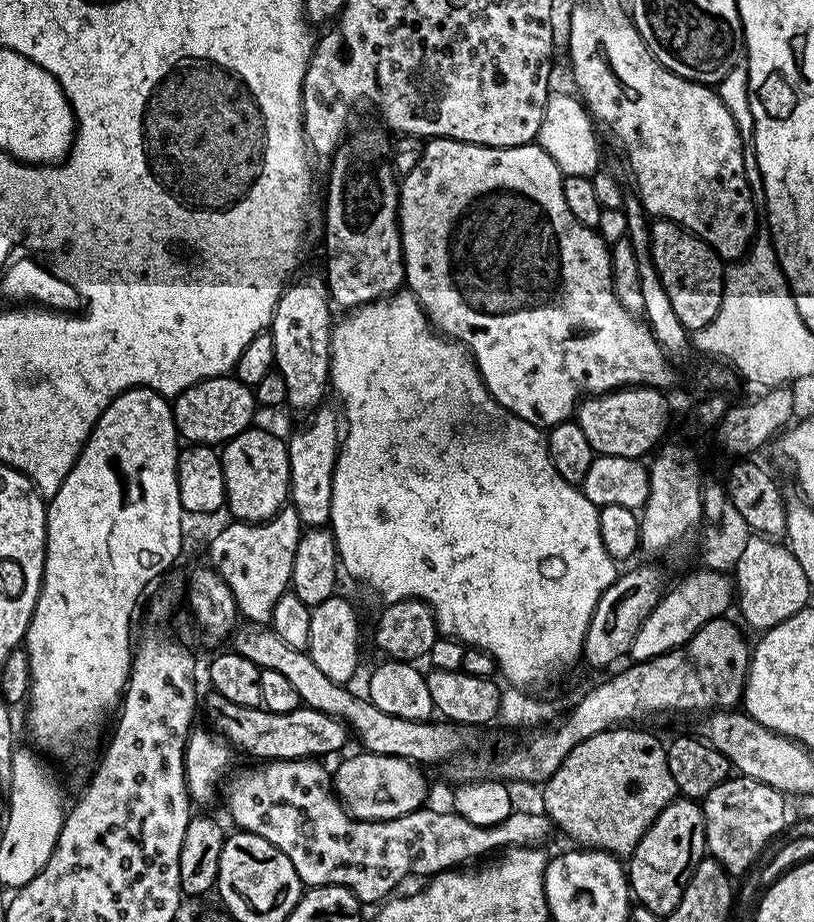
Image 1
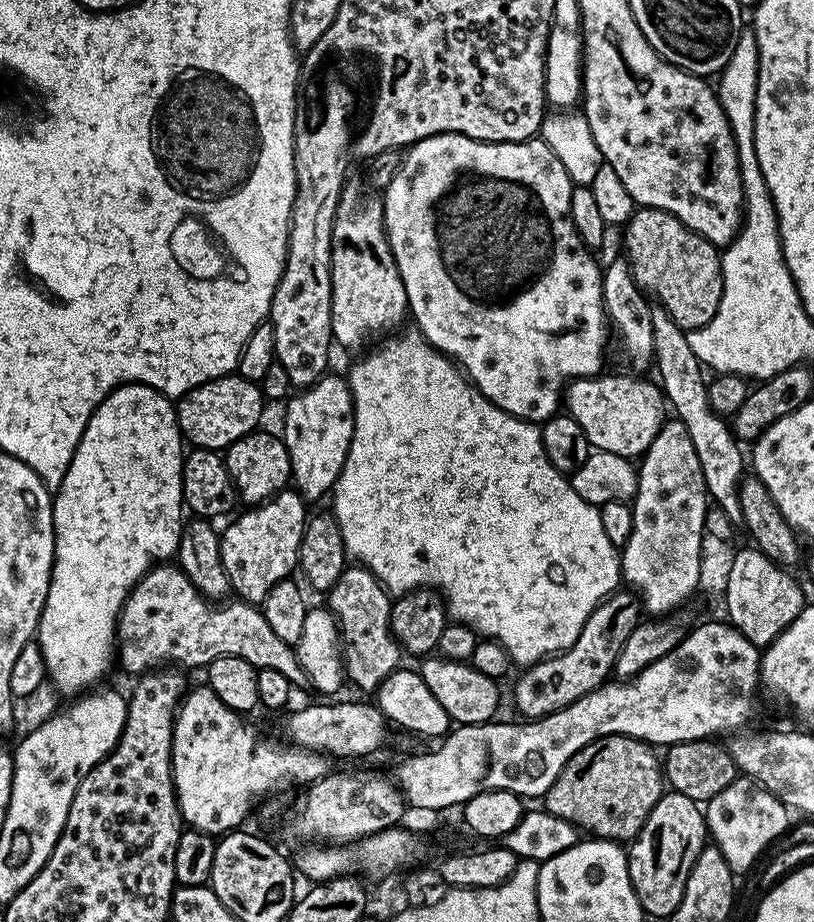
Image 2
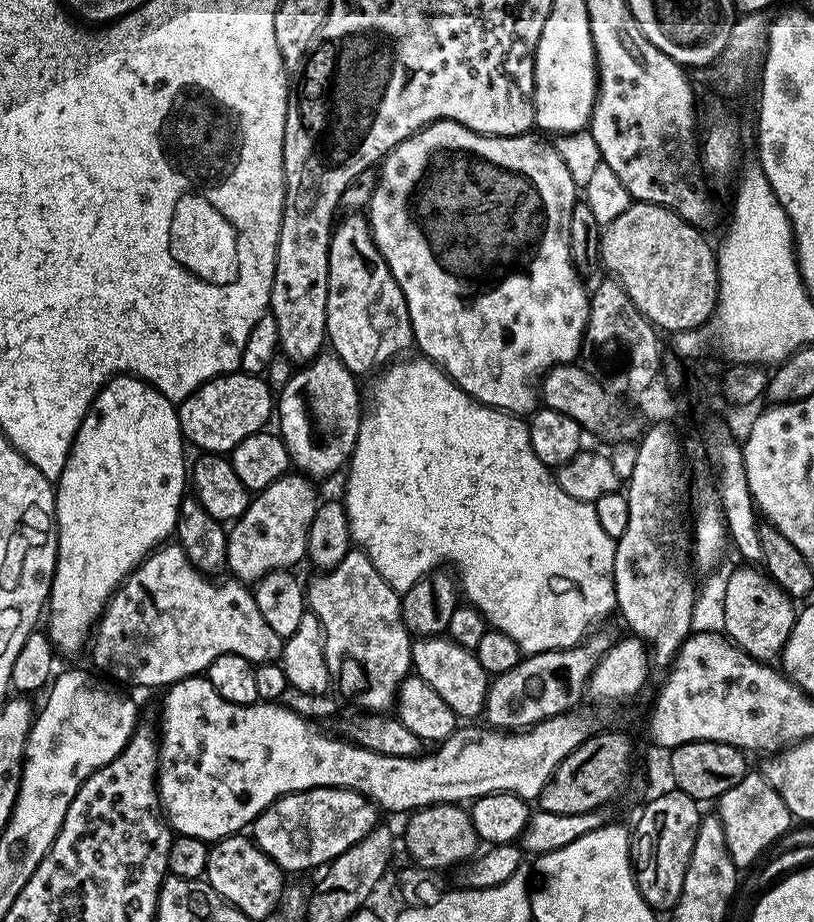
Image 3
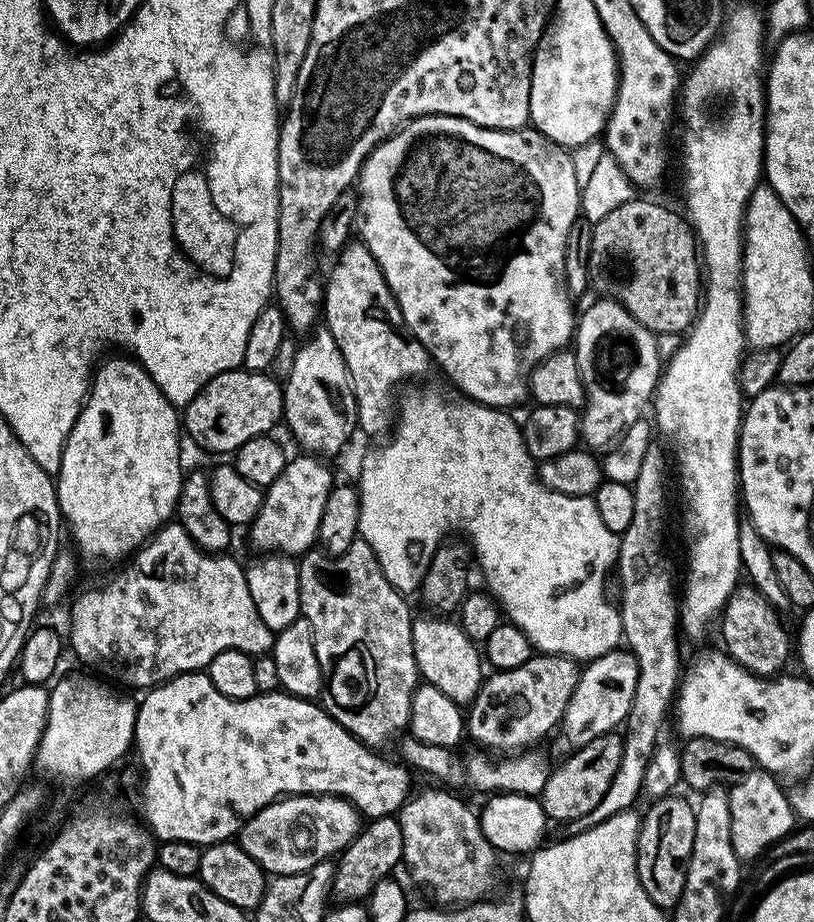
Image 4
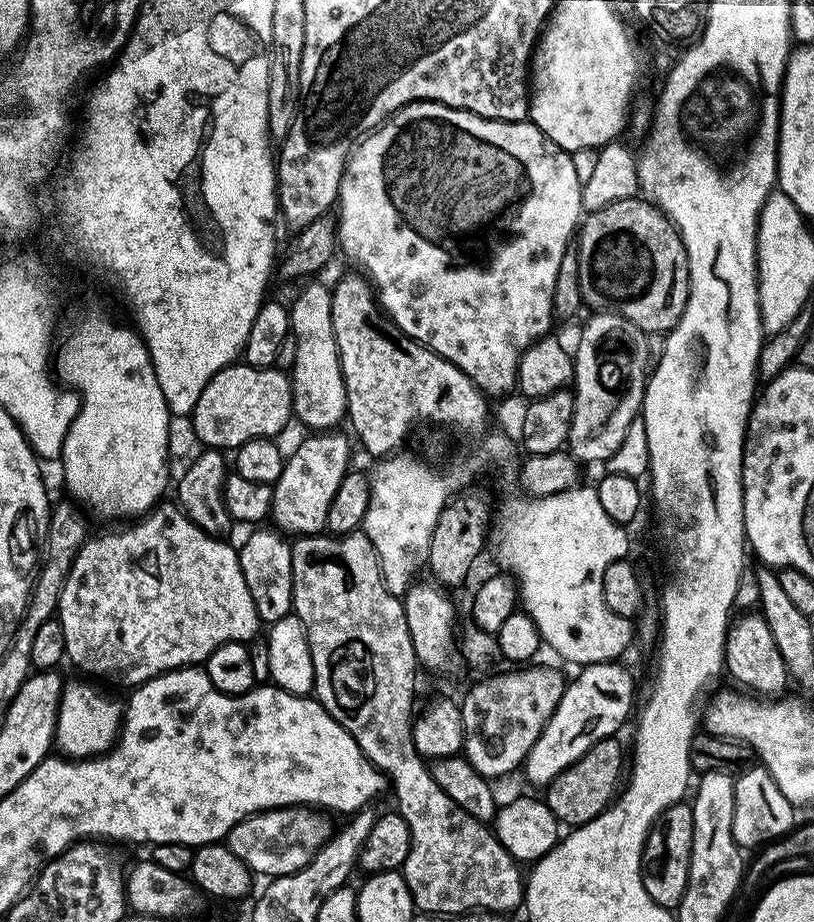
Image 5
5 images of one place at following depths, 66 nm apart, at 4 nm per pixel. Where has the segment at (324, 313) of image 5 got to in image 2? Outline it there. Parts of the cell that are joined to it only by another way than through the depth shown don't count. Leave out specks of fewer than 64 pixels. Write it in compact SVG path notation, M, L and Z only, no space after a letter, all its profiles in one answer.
M324 375L309 388L297 391L284 412L282 439L292 467L291 483L306 502L320 500L335 489L354 438L354 402L343 375Z

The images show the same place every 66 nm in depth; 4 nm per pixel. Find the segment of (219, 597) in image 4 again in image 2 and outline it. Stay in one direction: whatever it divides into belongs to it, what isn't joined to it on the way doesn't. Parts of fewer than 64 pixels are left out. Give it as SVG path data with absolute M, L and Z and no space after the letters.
M178 566L149 568L148 573L133 586L116 622L119 667L121 664L128 672L143 674L161 666L196 668L199 664L200 667L207 666L219 656L237 656L246 658L246 662L258 670L265 668L286 674L293 686L303 685L306 677L295 647L282 642L282 638L270 630L270 622L266 622L257 605L232 603L213 606Z

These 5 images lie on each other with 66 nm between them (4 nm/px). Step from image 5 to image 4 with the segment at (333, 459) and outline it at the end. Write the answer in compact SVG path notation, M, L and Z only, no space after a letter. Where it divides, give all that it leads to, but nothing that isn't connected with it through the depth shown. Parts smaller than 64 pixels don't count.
M299 454L287 461L278 478L267 485L260 512L252 519L252 544L260 554L283 554L299 558L313 551L318 541L318 522L322 522L322 506L334 487L332 472L323 459Z

